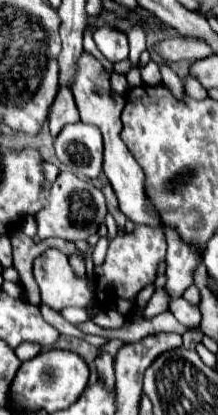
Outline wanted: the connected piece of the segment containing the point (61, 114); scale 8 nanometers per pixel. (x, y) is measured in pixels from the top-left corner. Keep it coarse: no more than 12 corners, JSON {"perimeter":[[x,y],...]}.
{"perimeter":[[61,88],[51,110],[51,136],[79,122],[69,88]]}

